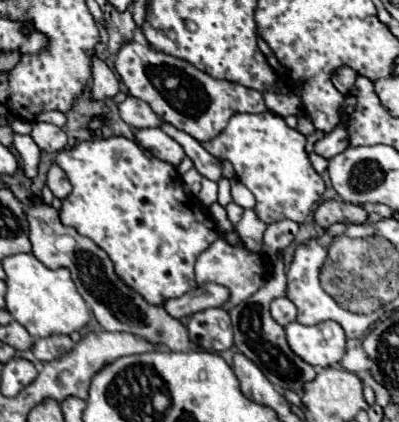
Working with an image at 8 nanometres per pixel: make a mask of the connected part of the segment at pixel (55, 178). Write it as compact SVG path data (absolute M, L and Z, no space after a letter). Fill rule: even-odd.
M52 164L52 168L48 170L48 188L60 200L64 200L72 192L72 186L70 186L68 178L62 172L62 168L58 168L58 164Z

